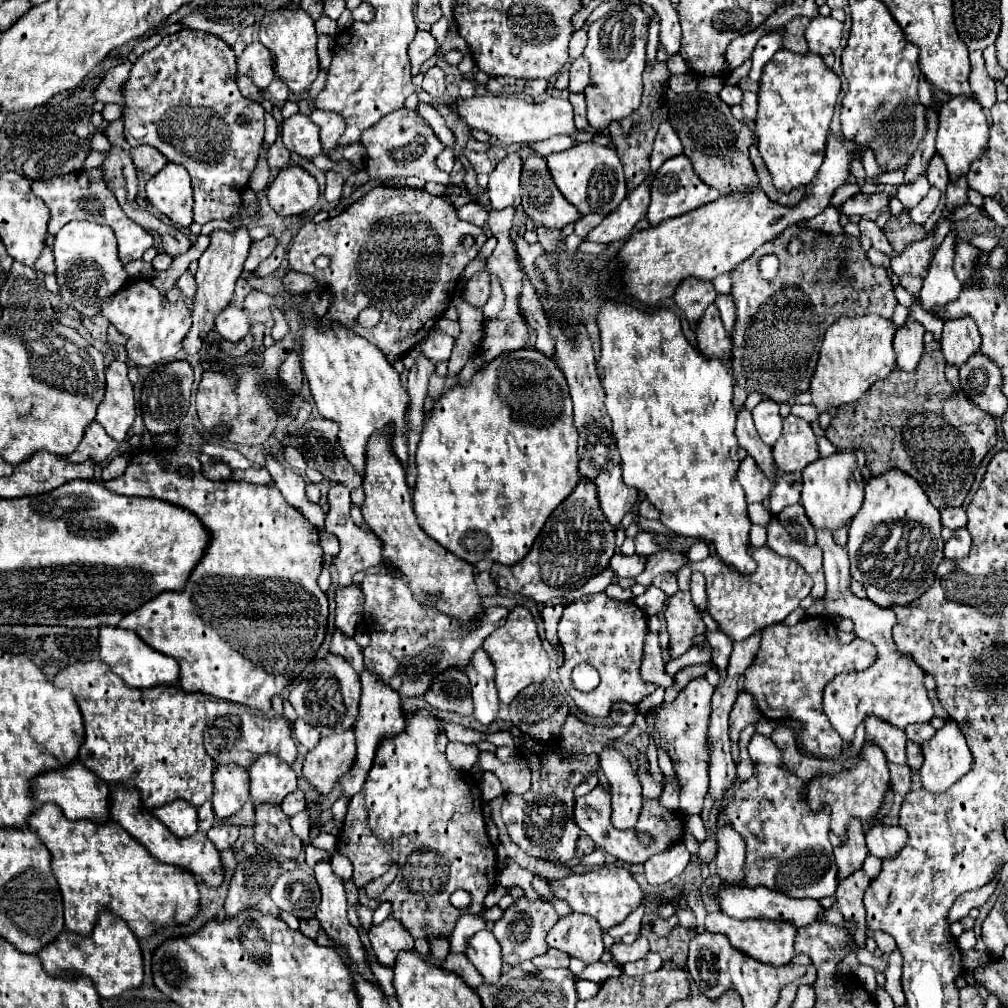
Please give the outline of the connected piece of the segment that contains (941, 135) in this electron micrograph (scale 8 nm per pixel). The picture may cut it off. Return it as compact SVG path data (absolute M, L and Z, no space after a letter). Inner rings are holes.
M958 95L958 97L952 97L950 101L946 101L942 105L936 149L942 155L952 181L956 177L968 173L968 167L970 167L972 159L978 159L984 153L986 143L988 143L988 121L986 121L986 115L984 115L976 97Z

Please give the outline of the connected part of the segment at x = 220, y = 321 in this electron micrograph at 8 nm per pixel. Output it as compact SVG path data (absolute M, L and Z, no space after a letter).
M228 305L218 317L216 317L216 331L228 339L228 341L240 341L246 337L250 329L250 321L244 315L244 311L236 305Z

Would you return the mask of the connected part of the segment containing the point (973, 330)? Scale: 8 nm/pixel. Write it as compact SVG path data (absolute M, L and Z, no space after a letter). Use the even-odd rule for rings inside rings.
M972 317L944 321L940 347L942 347L944 359L958 367L968 359L968 355L976 353L980 349L980 333Z

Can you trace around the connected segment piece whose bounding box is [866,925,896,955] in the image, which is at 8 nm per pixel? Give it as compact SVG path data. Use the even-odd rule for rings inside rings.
M866 925L866 937L874 939L874 941L878 943L878 949L880 949L882 953L886 953L886 955L890 955L890 953L894 951L894 947L896 947L892 935L888 935L888 933L884 933L884 931L872 931L868 925Z

